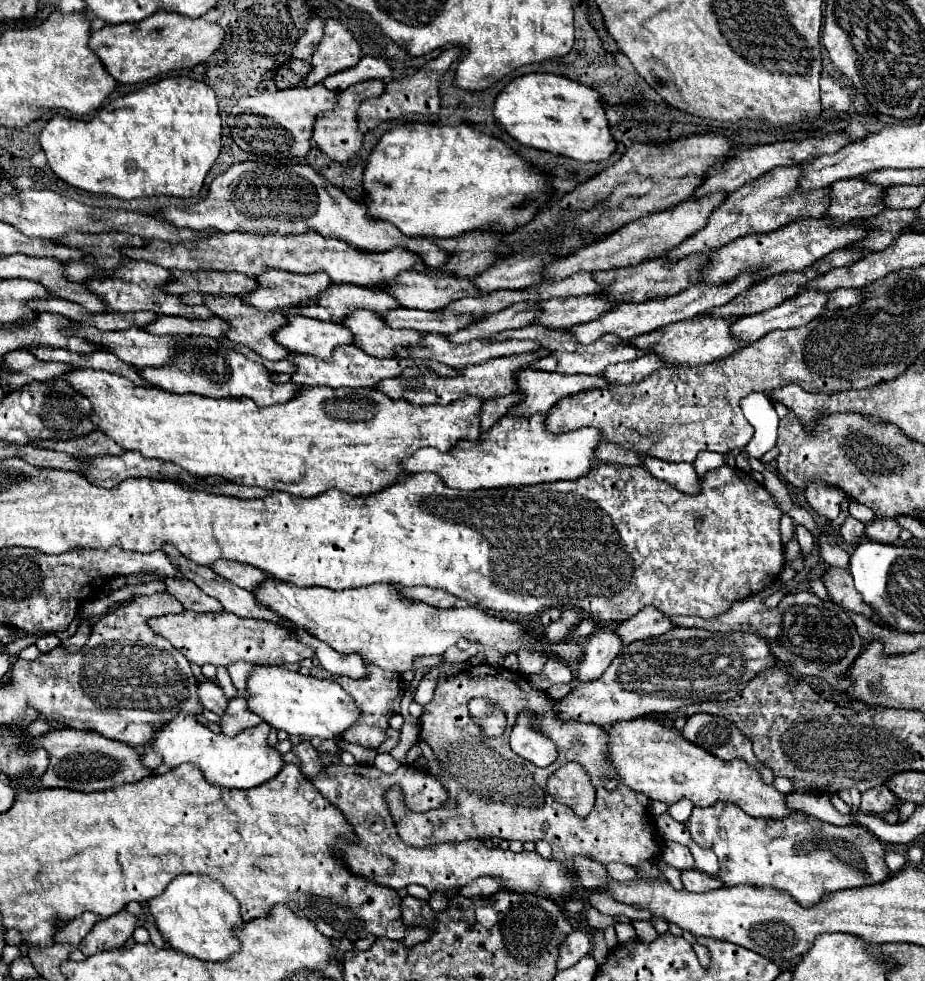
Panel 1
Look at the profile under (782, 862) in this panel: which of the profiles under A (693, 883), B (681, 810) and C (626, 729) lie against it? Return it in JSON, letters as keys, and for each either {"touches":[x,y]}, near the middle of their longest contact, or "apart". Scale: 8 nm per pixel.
{"A":{"touches":[721,879]},"B":{"touches":[690,815]},"C":{"touches":[745,811]}}

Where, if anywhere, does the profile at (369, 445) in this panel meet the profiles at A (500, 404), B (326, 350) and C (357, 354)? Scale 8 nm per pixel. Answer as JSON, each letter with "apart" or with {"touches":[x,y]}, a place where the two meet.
{"A":{"touches":[480,415]},"B":"apart","C":{"touches":[338,387]}}

